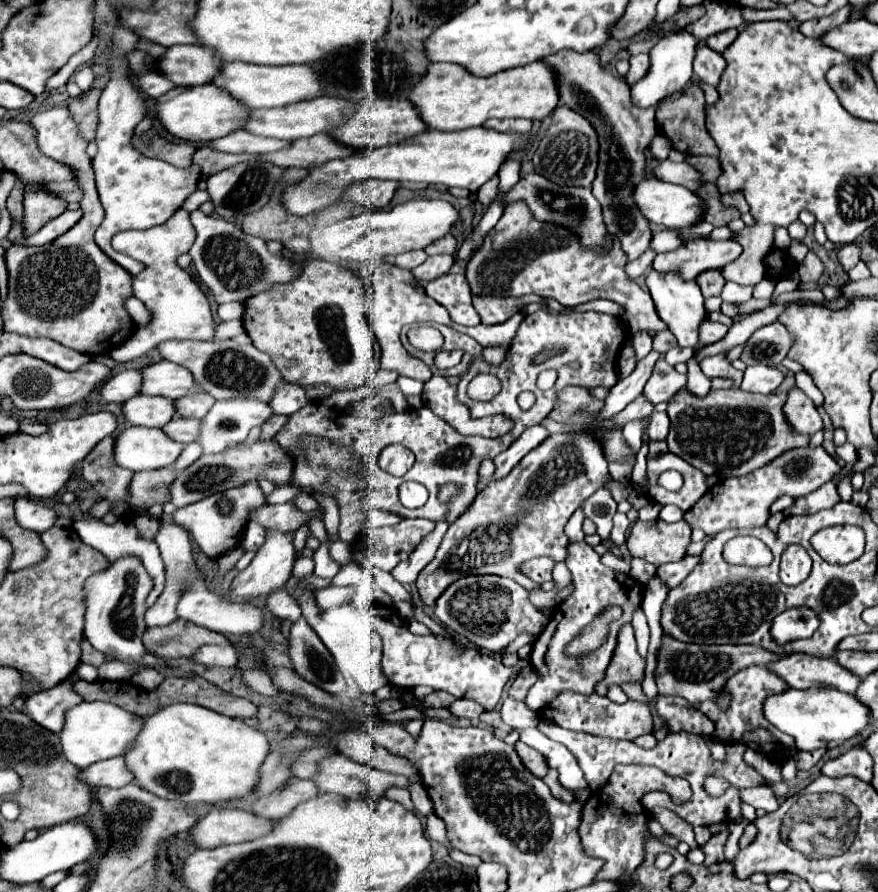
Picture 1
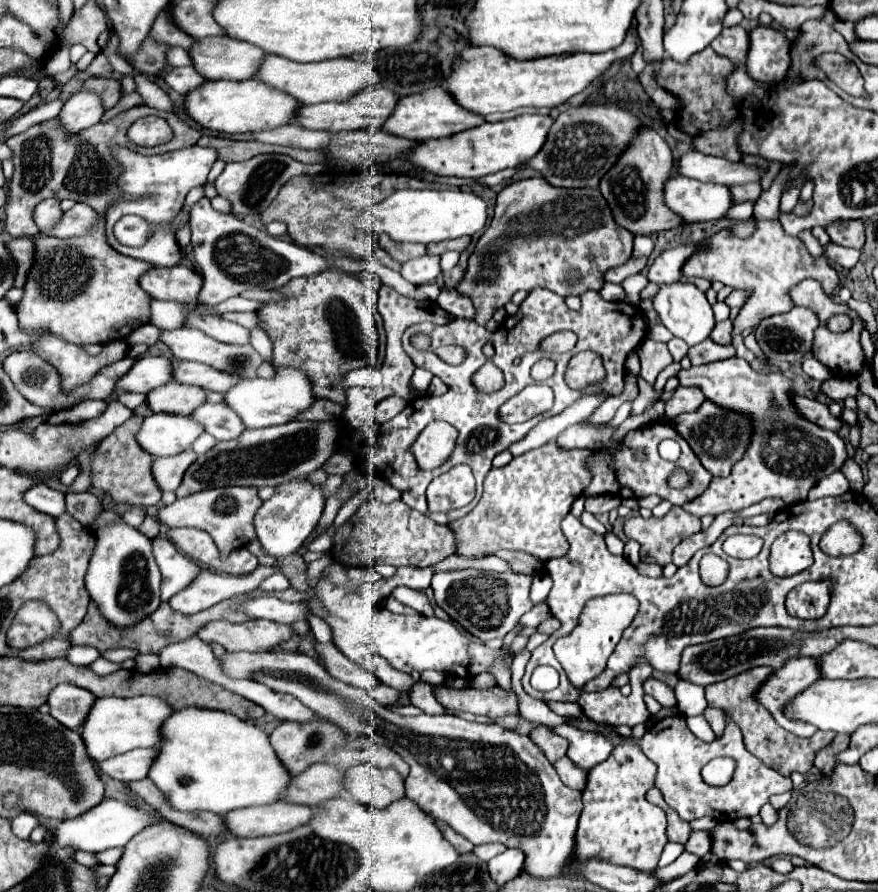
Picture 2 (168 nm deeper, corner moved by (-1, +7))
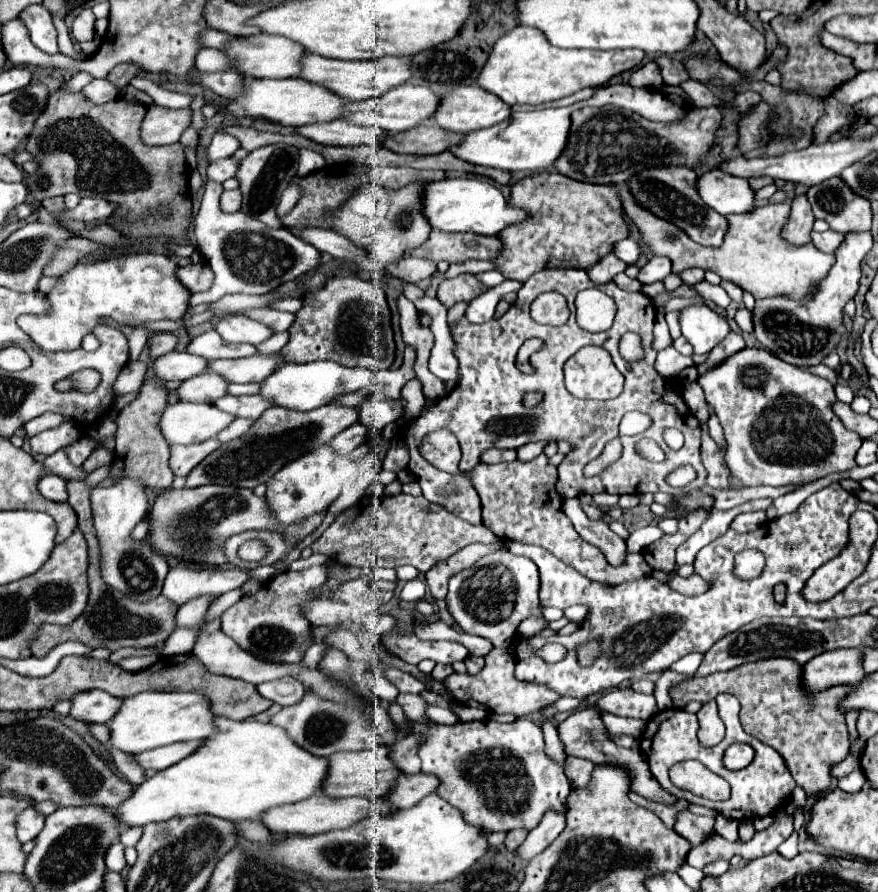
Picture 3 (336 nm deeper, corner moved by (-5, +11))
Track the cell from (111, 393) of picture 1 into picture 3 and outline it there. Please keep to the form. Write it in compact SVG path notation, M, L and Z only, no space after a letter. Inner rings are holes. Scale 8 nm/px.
M169 352L155 360L155 376L161 376L163 380L189 380L193 376L199 376L207 372L209 360L189 354L189 352Z

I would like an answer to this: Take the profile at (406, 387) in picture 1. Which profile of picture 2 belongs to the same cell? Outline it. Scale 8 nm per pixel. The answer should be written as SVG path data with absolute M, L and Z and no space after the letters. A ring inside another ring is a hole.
M417 368L415 374L413 374L413 378L411 378L411 386L413 386L417 392L425 394L427 388L429 388L431 378L433 378L433 374L431 374L429 370L425 370L425 368Z

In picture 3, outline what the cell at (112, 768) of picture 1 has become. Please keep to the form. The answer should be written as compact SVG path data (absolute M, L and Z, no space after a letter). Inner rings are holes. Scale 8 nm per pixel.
M191 740L191 742L177 742L177 744L169 744L169 746L145 750L145 752L141 752L141 754L135 754L135 760L137 760L143 768L165 770L165 768L181 762L185 756L193 754L195 750L199 750L199 748L203 746L203 742L205 742L205 740Z

